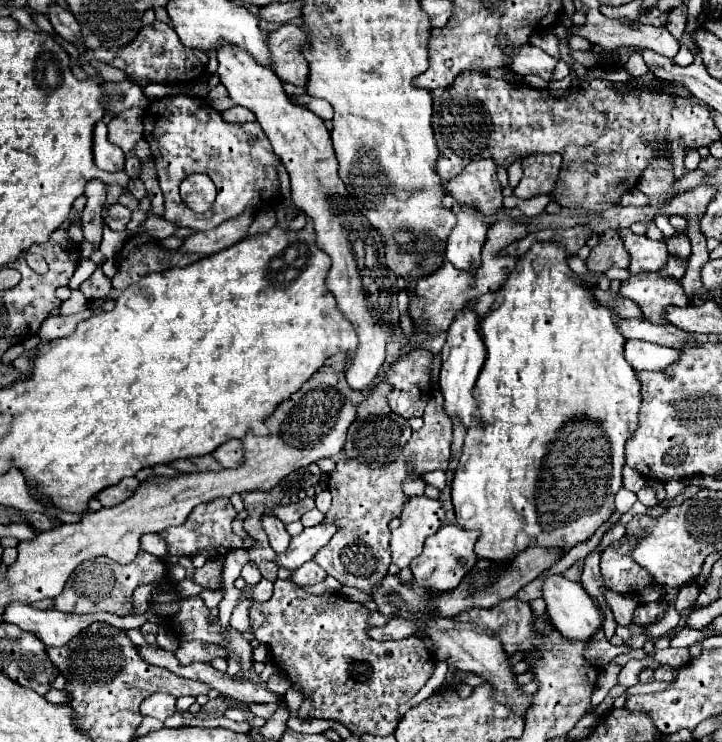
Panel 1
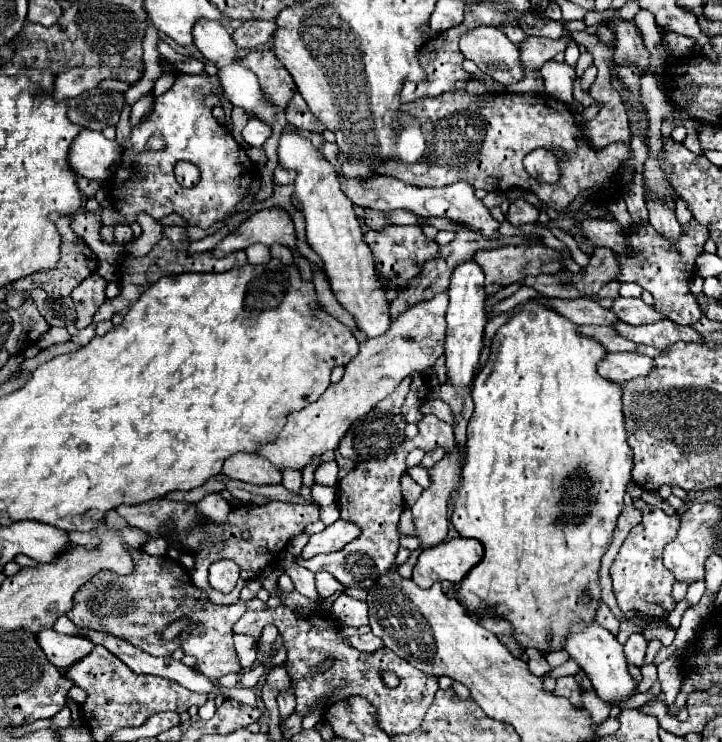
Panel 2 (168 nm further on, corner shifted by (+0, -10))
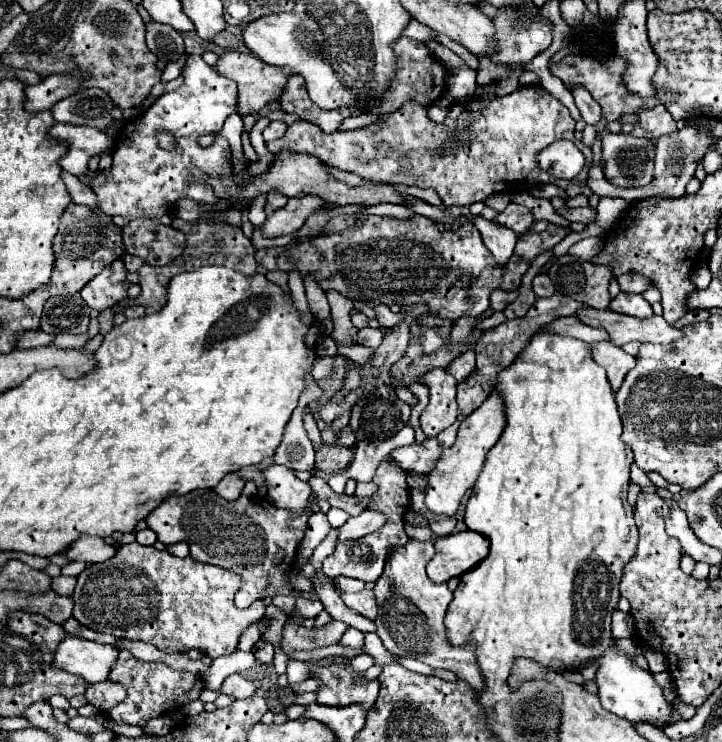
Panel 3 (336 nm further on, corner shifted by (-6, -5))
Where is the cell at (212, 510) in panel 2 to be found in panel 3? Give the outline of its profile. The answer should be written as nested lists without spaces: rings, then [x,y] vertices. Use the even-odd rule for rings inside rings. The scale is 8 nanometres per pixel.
[[[227,474],[227,476],[215,486],[215,492],[217,492],[221,498],[225,498],[225,500],[235,502],[235,500],[239,498],[239,494],[241,494],[243,484],[245,484],[245,480],[241,480],[237,474]]]

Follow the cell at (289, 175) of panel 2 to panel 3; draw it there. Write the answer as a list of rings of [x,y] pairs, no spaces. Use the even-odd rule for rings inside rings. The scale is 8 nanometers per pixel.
[[[521,86],[507,96],[487,100],[469,100],[455,104],[447,118],[437,124],[429,118],[427,106],[407,102],[397,112],[385,114],[381,122],[353,132],[325,134],[319,126],[297,120],[285,136],[269,142],[267,150],[309,154],[327,166],[359,174],[381,184],[413,184],[433,188],[445,206],[467,206],[485,200],[497,192],[525,192],[533,184],[555,184],[567,190],[571,184],[585,186],[587,172],[593,166],[593,152],[583,150],[585,166],[573,180],[559,180],[539,170],[535,156],[559,138],[575,142],[575,120],[569,110],[541,86]]]

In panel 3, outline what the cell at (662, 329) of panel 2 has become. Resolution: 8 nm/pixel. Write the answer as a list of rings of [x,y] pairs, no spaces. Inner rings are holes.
[[[585,308],[585,310],[579,310],[577,318],[583,324],[607,328],[607,332],[611,336],[611,342],[617,344],[617,346],[623,346],[631,340],[669,344],[673,340],[683,338],[683,330],[667,324],[663,316],[651,316],[651,318],[639,320],[639,318],[633,318],[633,316],[617,314],[609,308],[607,310]]]

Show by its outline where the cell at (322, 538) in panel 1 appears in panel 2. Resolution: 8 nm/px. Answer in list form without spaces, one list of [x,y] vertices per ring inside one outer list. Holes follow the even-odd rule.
[[[339,519],[335,521],[333,525],[329,525],[323,533],[319,535],[311,535],[309,537],[309,543],[305,545],[301,557],[303,559],[311,559],[319,553],[333,553],[333,551],[339,551],[343,549],[349,541],[357,539],[361,535],[361,529],[359,525],[351,523],[351,521],[345,521],[345,519]]]

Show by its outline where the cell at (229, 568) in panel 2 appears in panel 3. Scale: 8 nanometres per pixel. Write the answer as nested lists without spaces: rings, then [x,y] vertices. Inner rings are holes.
[[[131,542],[123,544],[111,560],[91,564],[77,576],[73,616],[91,630],[149,642],[167,654],[199,648],[215,660],[235,652],[243,628],[265,616],[263,600],[245,610],[233,604],[239,586],[241,578],[233,570]]]

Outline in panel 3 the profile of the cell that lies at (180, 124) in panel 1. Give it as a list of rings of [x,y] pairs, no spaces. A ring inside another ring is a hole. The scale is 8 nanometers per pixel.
[[[189,56],[183,68],[183,86],[173,92],[161,94],[155,104],[135,120],[125,122],[117,138],[117,150],[113,152],[113,166],[109,172],[99,178],[93,178],[93,192],[103,196],[103,204],[99,210],[107,216],[123,216],[127,220],[135,218],[155,218],[161,214],[169,214],[169,206],[173,206],[181,198],[193,198],[199,204],[217,204],[215,190],[205,186],[203,182],[195,182],[195,174],[207,174],[213,178],[229,176],[233,172],[229,158],[229,142],[225,138],[217,138],[209,148],[199,148],[197,138],[205,132],[221,132],[225,118],[235,112],[237,106],[237,86],[223,74],[219,74],[213,66],[205,64],[201,56]],[[207,88],[205,98],[201,100],[199,90]],[[215,94],[215,96],[211,96]],[[159,128],[169,130],[177,138],[177,148],[167,152],[161,150],[155,142],[155,132]],[[193,178],[193,180],[189,180]],[[99,186],[99,188],[97,188]],[[131,198],[131,200],[129,200]]]

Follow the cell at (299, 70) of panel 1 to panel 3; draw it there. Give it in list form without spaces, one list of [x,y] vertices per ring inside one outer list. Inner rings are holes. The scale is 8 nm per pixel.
[[[225,52],[219,62],[217,62],[217,72],[231,78],[233,82],[237,82],[239,86],[239,98],[237,104],[241,108],[241,116],[247,116],[253,110],[261,110],[263,106],[267,106],[269,102],[279,102],[287,82],[289,82],[289,74],[281,68],[281,66],[271,66],[267,62],[261,62],[257,56],[253,56],[251,52]]]

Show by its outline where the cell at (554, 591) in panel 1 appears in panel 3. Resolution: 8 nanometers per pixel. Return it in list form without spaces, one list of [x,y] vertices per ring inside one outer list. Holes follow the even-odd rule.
[[[611,644],[611,648],[605,650],[597,660],[597,686],[599,686],[599,698],[605,710],[617,714],[619,718],[625,718],[629,722],[651,722],[657,726],[667,726],[669,722],[669,704],[663,698],[661,688],[655,684],[651,672],[639,668],[625,650]]]

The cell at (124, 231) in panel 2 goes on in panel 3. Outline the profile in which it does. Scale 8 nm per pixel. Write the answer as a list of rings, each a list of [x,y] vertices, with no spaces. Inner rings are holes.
[[[151,218],[131,220],[123,228],[123,248],[129,254],[141,256],[151,266],[165,266],[183,252],[183,232],[157,224]]]

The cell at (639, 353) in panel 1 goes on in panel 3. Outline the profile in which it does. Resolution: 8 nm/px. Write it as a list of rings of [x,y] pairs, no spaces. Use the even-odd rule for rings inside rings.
[[[599,342],[593,346],[593,360],[607,370],[607,378],[611,382],[611,388],[617,392],[623,378],[631,368],[635,368],[637,358],[627,354],[621,346],[615,346],[611,342]]]

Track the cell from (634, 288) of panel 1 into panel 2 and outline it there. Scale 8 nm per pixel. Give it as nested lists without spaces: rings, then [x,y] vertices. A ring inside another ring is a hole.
[[[619,297],[613,301],[611,311],[617,315],[619,321],[629,323],[629,325],[647,325],[647,323],[657,323],[661,319],[661,315],[657,315],[655,307],[645,305],[643,299]]]

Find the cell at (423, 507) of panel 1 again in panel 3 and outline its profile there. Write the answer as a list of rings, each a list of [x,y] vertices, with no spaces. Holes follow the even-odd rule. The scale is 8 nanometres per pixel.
[[[491,392],[489,398],[461,422],[457,442],[441,454],[437,466],[429,474],[429,484],[427,484],[427,492],[425,492],[425,506],[429,512],[439,514],[439,516],[455,516],[463,494],[475,486],[475,482],[485,466],[487,450],[491,450],[491,446],[499,440],[503,426],[505,426],[503,402],[499,400],[499,394]]]

